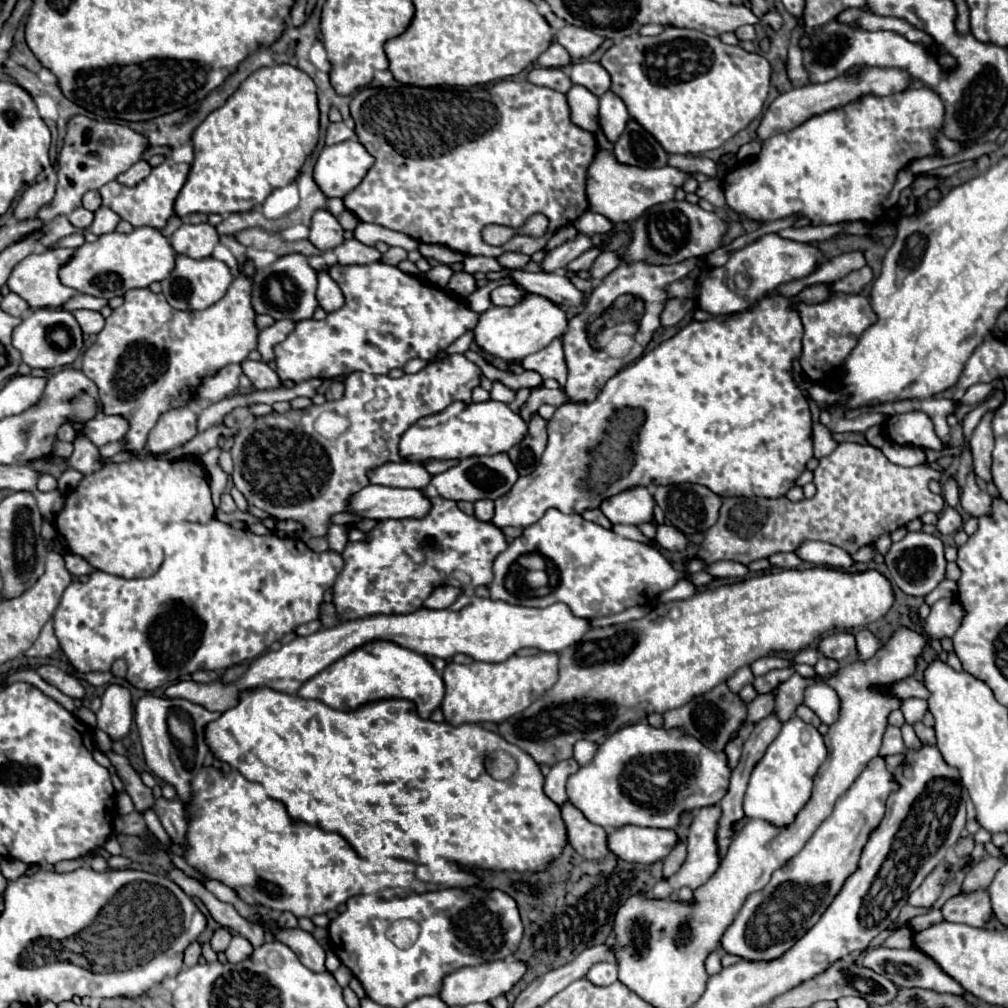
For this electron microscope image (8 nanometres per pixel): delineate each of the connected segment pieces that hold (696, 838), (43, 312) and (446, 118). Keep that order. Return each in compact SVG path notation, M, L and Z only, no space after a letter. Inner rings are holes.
M708 805L708 807L702 807L702 809L696 811L696 817L692 819L692 825L690 825L690 831L688 831L688 855L686 855L686 861L682 863L682 867L672 877L660 879L654 885L652 895L658 895L660 899L670 899L684 885L694 889L694 887L700 887L702 883L706 883L706 879L710 879L710 875L714 875L714 871L718 869L718 863L720 863L720 847L718 847L720 817L722 817L720 805Z
M36 309L36 311L30 311L22 323L14 329L14 337L12 337L12 345L22 353L22 361L30 367L30 369L58 369L58 367L64 367L64 365L70 365L80 349L82 349L82 331L74 319L72 313L68 311L62 311L62 309ZM58 327L64 327L70 335L70 345L68 349L60 349L58 345L54 345L50 341L50 335L52 331L56 331Z
M512 79L498 81L490 89L486 89L486 87L470 87L470 89L464 89L464 87L456 87L456 89L432 87L432 89L424 89L424 87L414 87L414 85L376 87L376 89L366 87L366 89L358 91L354 95L354 99L350 101L350 115L356 123L356 135L358 135L360 143L374 157L374 165L370 167L370 171L366 173L362 183L344 197L346 209L352 211L364 223L378 223L386 229L406 233L406 235L410 235L410 237L414 237L422 243L446 245L448 249L464 253L464 255L500 257L502 253L508 253L508 251L532 255L534 251L544 249L556 229L560 229L562 225L570 225L574 219L578 219L578 215L582 215L582 211L588 209L588 201L586 201L586 193L584 193L584 181L586 181L586 169L594 159L594 135L586 135L586 131L582 131L580 127L574 127L570 123L570 119L566 115L566 97L562 93L554 91L554 89L538 87L538 85L532 85L532 83L524 85L524 83L518 83L518 81L512 81ZM534 213L544 213L550 221L548 231L542 237L514 235L502 247L492 247L492 245L484 243L482 229L486 225L496 223L496 225L506 225L506 227L522 227L530 219L530 215L534 215Z

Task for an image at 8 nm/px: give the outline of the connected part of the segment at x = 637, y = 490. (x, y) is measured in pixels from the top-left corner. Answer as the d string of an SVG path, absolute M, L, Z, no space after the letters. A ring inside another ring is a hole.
M632 487L620 491L602 501L600 511L610 519L612 525L626 523L626 525L640 525L652 521L654 499L646 487Z

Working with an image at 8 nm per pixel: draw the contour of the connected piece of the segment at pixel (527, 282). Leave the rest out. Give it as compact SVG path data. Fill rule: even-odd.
M502 271L502 273L488 273L488 279L500 279L502 275L510 275L522 289L526 287L526 291L530 293L538 293L548 297L550 301L558 303L558 305L582 305L584 303L584 293L580 289L574 287L574 283L564 277L564 275L556 275L556 273L528 273L528 271Z

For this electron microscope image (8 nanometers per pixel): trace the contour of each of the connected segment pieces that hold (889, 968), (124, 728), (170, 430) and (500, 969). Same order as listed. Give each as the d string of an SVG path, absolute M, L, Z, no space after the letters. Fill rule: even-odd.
M880 947L874 949L872 953L866 955L866 959L862 961L864 967L886 975L890 981L894 981L898 987L922 987L922 989L932 989L938 993L952 993L952 995L964 995L964 989L952 979L948 977L930 957L922 955L916 949L888 949L888 947Z
M110 685L102 695L102 707L96 713L98 727L110 735L112 741L120 741L128 735L132 725L132 699L130 691L120 685Z
M176 407L160 415L148 433L146 447L152 453L166 453L190 441L196 433L196 413L192 413L190 407Z
M506 957L502 961L492 961L492 963L482 963L482 965L474 965L474 967L462 967L458 971L452 971L448 973L444 979L442 979L442 991L440 991L440 997L442 1001L452 1007L452 1005L470 1005L470 1003L484 1003L492 997L498 997L498 995L504 995L512 989L514 983L518 983L524 975L526 967L524 963L518 963L514 957Z

